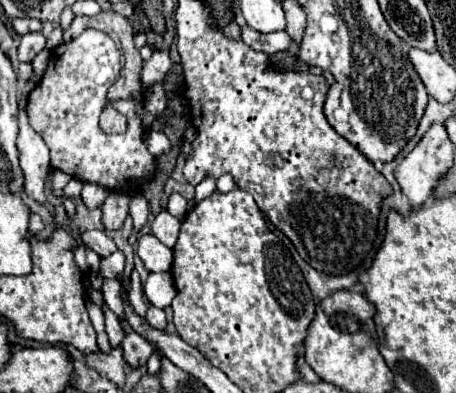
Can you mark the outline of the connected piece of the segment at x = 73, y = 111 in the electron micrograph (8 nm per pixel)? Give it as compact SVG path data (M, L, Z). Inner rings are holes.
M85 29L79 37L75 37L69 43L59 45L51 51L49 67L39 81L39 85L31 91L27 101L27 117L31 127L43 137L45 145L51 151L51 167L79 179L103 185L107 189L119 189L129 187L135 181L141 181L143 177L151 175L155 167L153 155L147 151L143 143L143 127L137 117L137 105L135 101L115 101L113 107L127 117L127 131L121 135L105 135L99 127L99 115L107 107L107 89L119 79L121 65L119 65L119 51L109 35L97 29Z

